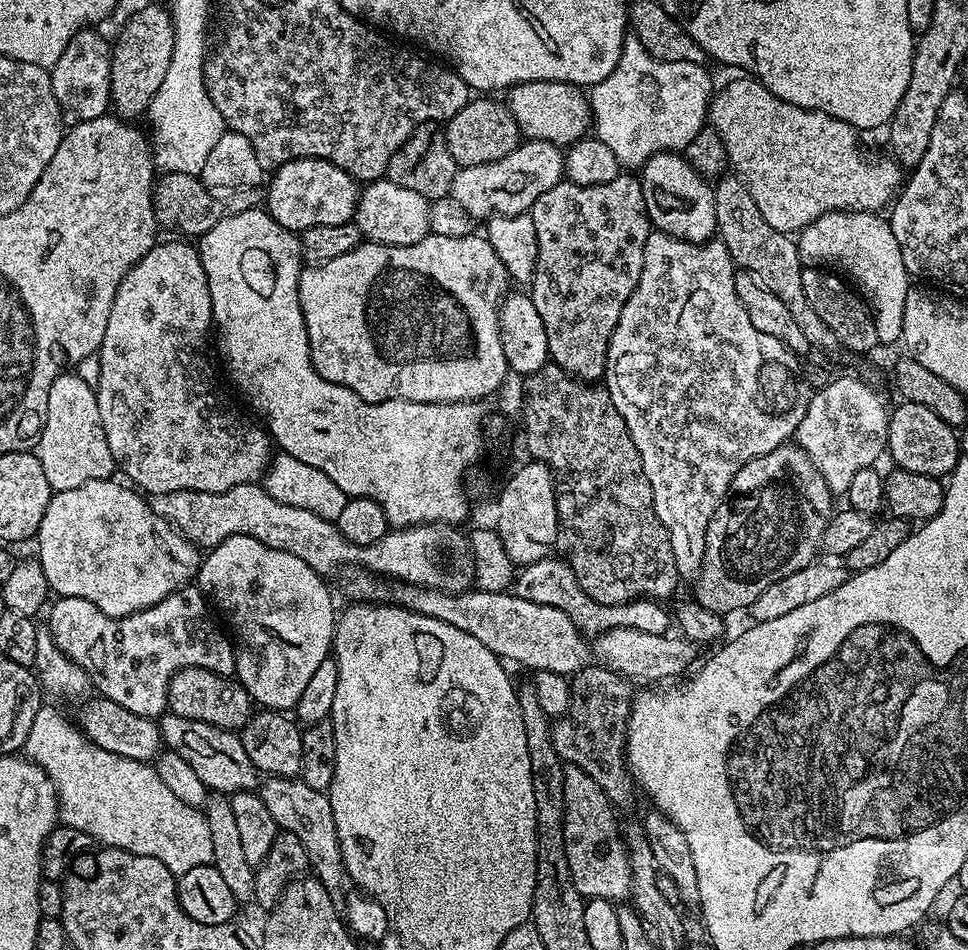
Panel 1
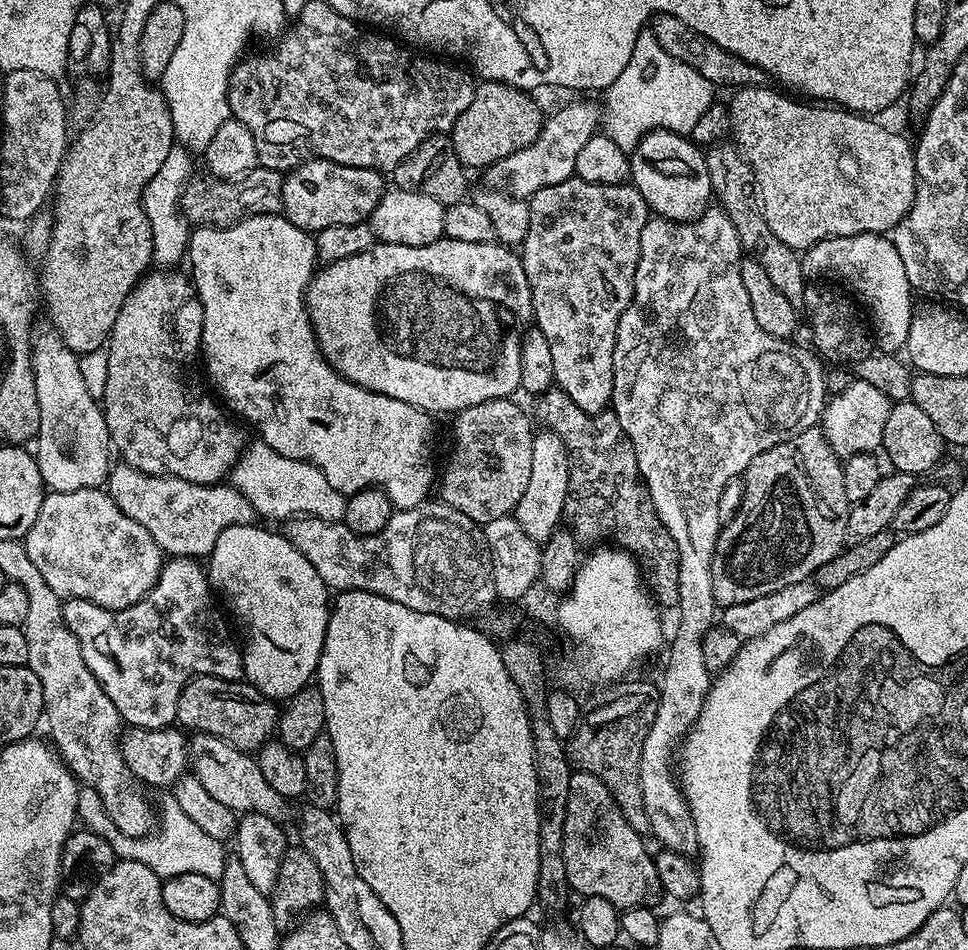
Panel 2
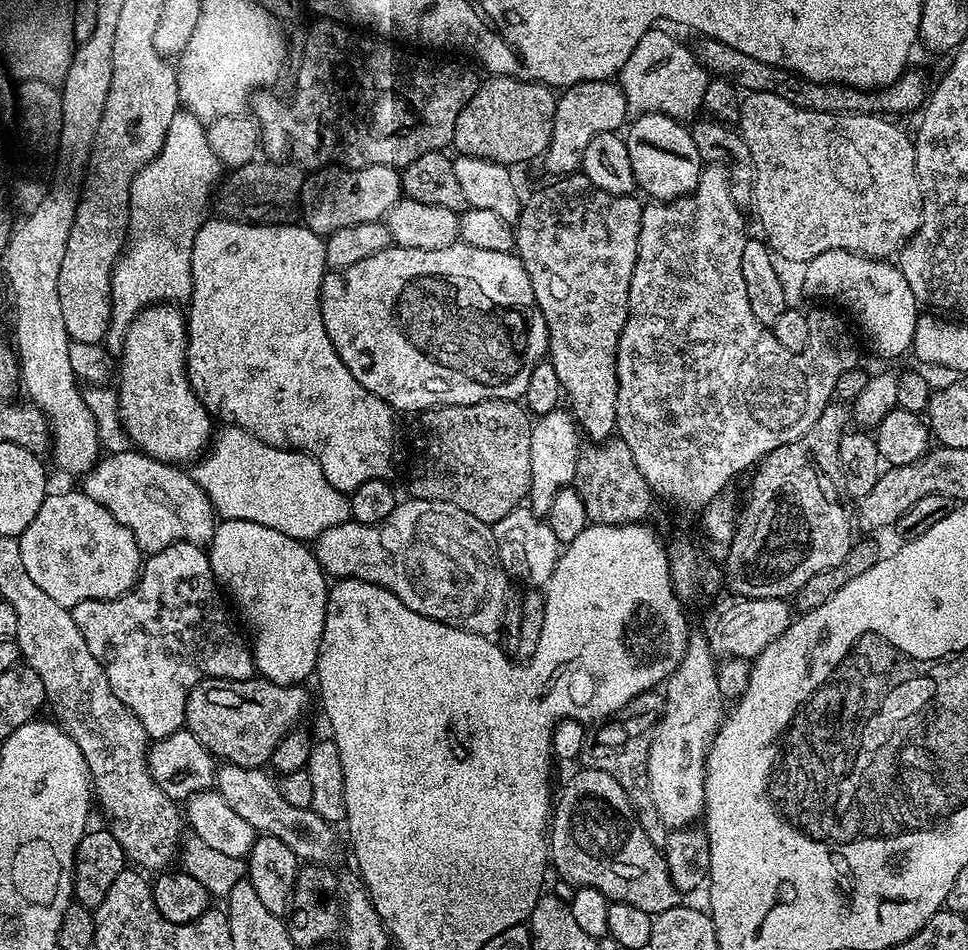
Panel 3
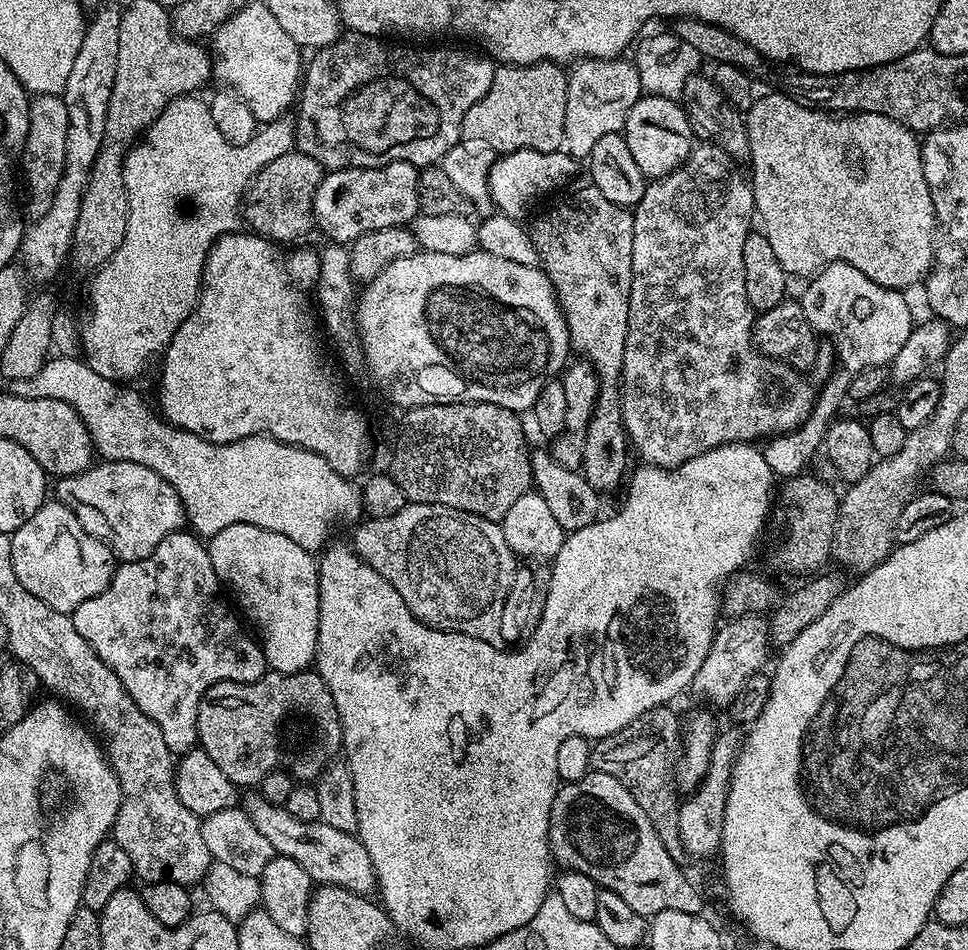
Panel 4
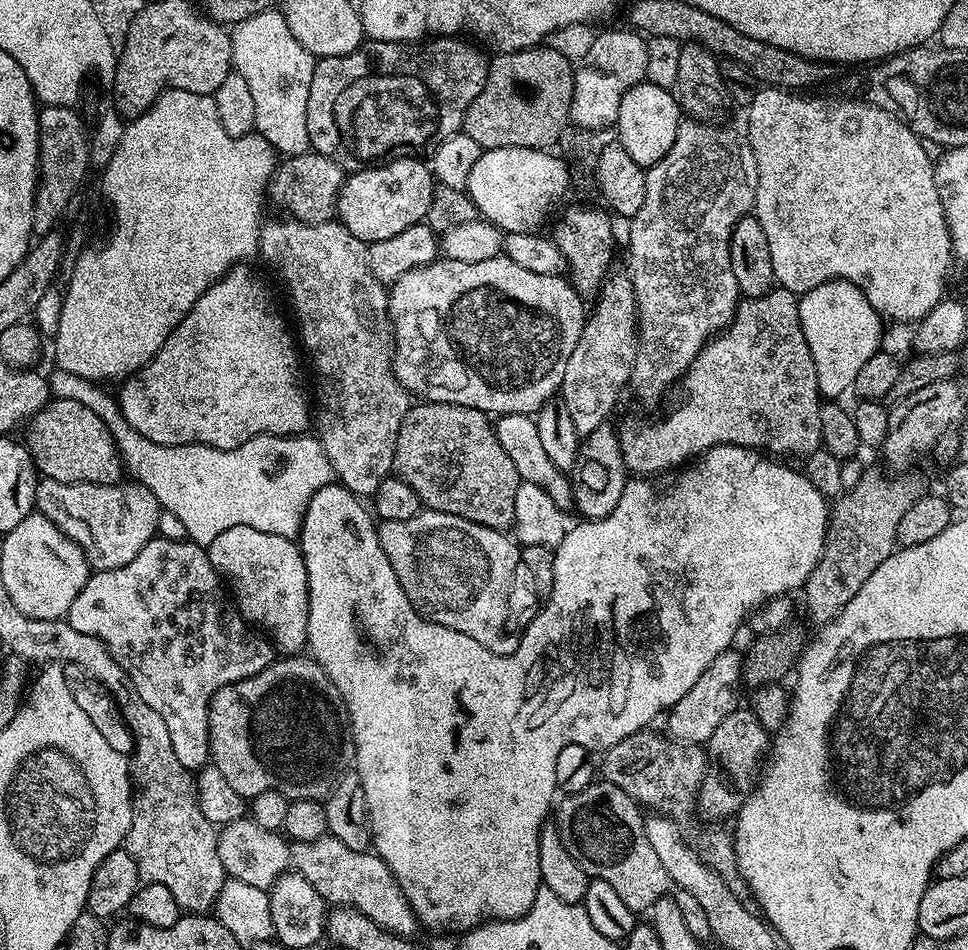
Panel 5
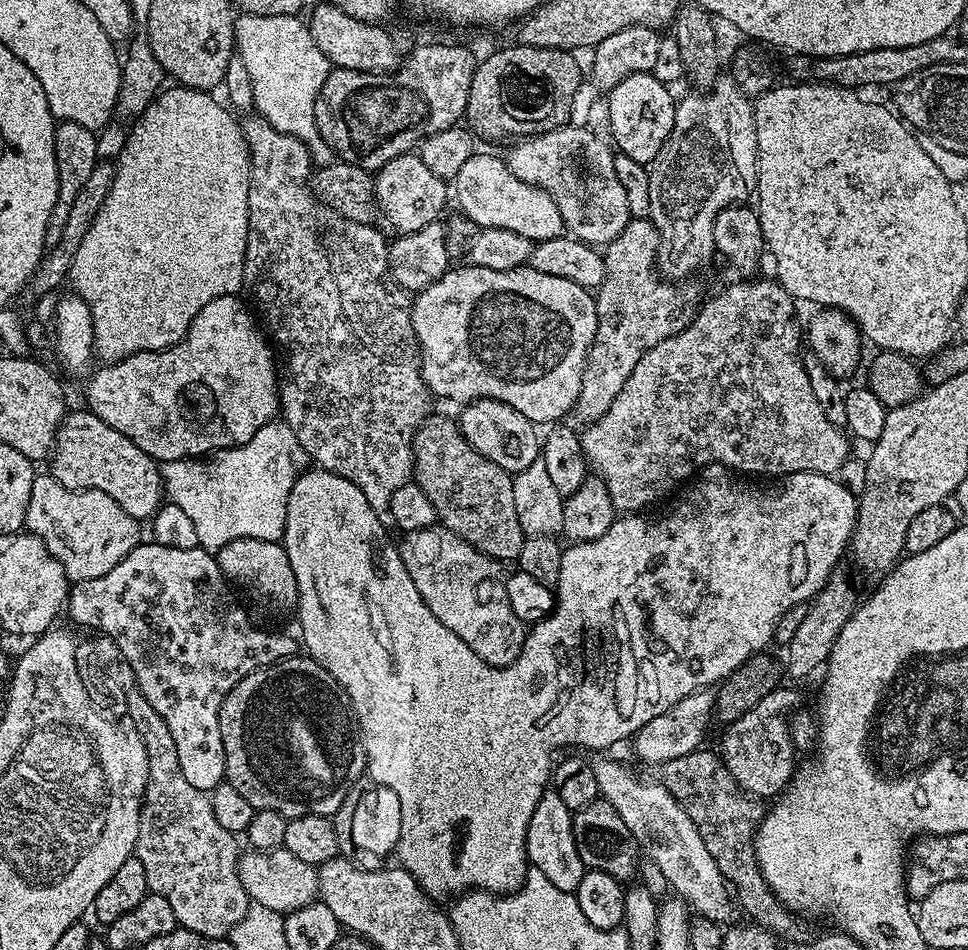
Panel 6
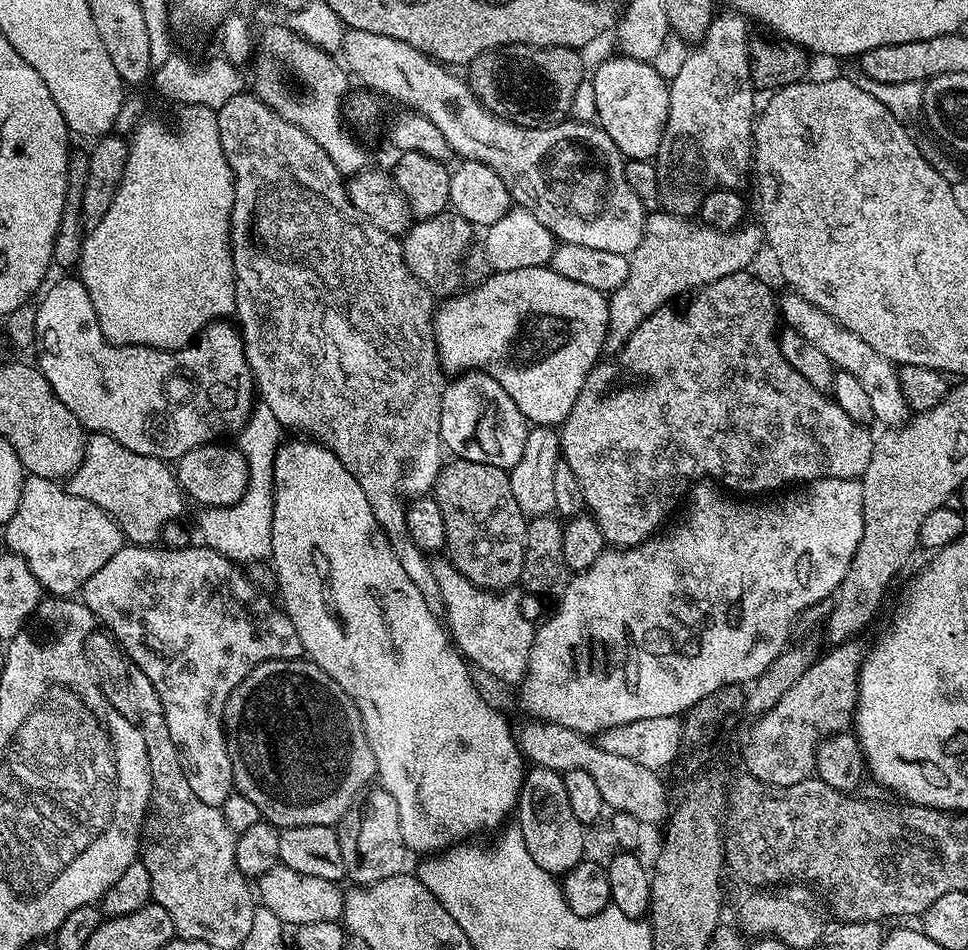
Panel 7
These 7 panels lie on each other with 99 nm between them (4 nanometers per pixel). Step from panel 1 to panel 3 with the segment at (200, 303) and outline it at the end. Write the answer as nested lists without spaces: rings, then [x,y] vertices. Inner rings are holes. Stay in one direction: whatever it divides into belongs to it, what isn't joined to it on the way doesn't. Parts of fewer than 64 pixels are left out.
[[[172,302],[152,304],[149,308],[143,308],[134,318],[134,322],[130,322],[130,326],[124,335],[124,347],[118,353],[118,384],[120,380],[120,388],[117,387],[115,389],[115,394],[120,403],[120,421],[126,430],[133,449],[143,452],[144,455],[154,460],[160,460],[163,464],[188,466],[193,462],[199,461],[209,447],[210,441],[214,436],[214,431],[212,432],[212,420],[214,421],[214,416],[213,413],[205,408],[200,399],[196,397],[196,391],[192,389],[192,384],[188,381],[188,325],[186,323],[185,313],[183,311],[179,312],[176,308],[179,307]]]

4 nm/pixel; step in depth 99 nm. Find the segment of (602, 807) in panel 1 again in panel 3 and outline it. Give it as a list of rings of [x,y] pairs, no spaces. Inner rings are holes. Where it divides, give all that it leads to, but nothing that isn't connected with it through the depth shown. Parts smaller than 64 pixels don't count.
[[[581,767],[568,780],[560,801],[555,801],[554,811],[550,816],[550,864],[556,872],[576,888],[593,888],[598,890],[608,901],[630,902],[630,906],[638,906],[638,910],[646,910],[653,918],[660,912],[670,910],[682,904],[682,894],[674,886],[670,878],[670,870],[666,866],[661,849],[646,838],[646,830],[636,817],[632,801],[628,799],[626,790],[603,770]]]

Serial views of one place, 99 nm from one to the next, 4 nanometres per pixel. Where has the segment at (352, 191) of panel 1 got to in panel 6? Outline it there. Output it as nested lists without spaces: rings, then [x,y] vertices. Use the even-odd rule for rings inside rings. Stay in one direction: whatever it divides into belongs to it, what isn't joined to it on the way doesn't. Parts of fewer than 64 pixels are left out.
[[[419,155],[399,156],[382,166],[374,176],[376,207],[379,215],[393,228],[393,233],[405,236],[422,226],[437,223],[445,215],[444,207],[450,204],[450,188],[438,174],[433,174]]]

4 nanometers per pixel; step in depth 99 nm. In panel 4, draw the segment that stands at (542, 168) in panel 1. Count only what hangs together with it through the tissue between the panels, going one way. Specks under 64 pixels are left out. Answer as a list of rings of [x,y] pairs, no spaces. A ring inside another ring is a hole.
[[[584,58],[575,65],[576,69],[568,72],[564,143],[569,156],[587,158],[591,156],[598,138],[605,134],[623,133],[624,123],[630,114],[630,106],[634,106],[634,102],[638,102],[642,95],[635,63],[631,59],[624,59]]]

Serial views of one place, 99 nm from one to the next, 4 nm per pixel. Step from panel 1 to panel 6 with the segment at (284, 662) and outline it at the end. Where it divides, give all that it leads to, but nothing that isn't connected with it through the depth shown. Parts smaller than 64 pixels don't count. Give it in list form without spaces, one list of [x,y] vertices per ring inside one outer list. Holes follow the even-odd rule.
[[[238,538],[215,553],[220,572],[229,585],[245,592],[256,604],[272,612],[291,613],[298,602],[298,582],[294,582],[294,570],[290,570],[290,558],[286,558],[283,543],[275,540]]]

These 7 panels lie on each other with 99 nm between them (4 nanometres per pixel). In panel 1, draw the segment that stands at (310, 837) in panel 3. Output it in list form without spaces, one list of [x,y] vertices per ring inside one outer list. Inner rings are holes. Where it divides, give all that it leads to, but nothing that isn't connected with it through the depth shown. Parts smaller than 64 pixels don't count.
[[[165,711],[164,715],[159,717],[158,723],[163,747],[178,754],[178,758],[186,758],[186,762],[190,762],[191,768],[198,773],[198,778],[202,778],[204,785],[213,793],[250,792],[257,787],[256,767],[254,762],[250,762],[246,746],[242,746],[235,731],[210,726],[206,722],[190,718],[178,718],[178,714],[170,711]]]

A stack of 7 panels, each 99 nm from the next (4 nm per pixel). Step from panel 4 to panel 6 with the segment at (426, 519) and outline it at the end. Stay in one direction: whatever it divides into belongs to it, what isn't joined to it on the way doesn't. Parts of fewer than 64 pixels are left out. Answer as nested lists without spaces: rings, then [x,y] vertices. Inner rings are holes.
[[[437,526],[405,532],[399,541],[400,557],[406,566],[406,574],[418,586],[422,602],[430,606],[430,614],[454,630],[478,658],[490,666],[505,668],[514,663],[524,645],[526,625],[514,614],[510,598],[506,598],[506,572],[503,572],[501,561],[485,556],[470,542],[448,528]]]

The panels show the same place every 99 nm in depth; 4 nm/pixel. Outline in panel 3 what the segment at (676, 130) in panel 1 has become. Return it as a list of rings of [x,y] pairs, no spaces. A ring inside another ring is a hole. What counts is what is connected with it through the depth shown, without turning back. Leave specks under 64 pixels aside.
[[[653,26],[646,34],[642,34],[642,38],[638,38],[634,54],[630,54],[618,73],[618,83],[633,113],[657,112],[684,122],[687,116],[695,117],[695,112],[704,108],[710,73],[696,59],[696,53],[689,45],[687,48],[679,44],[670,33],[660,28],[663,27]]]

